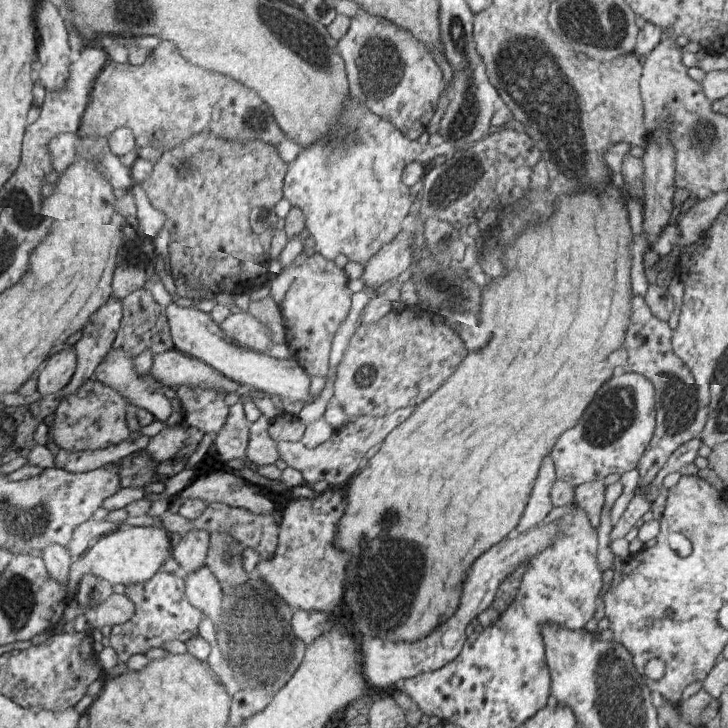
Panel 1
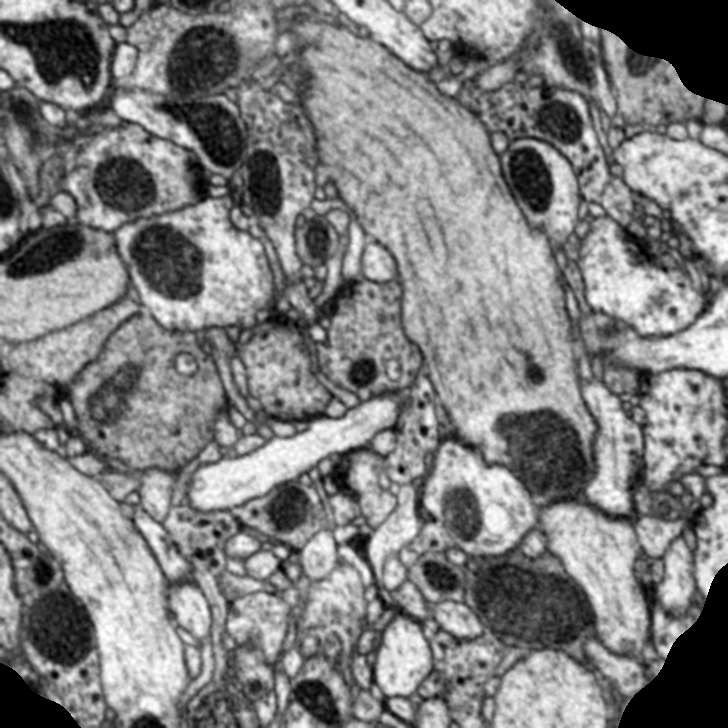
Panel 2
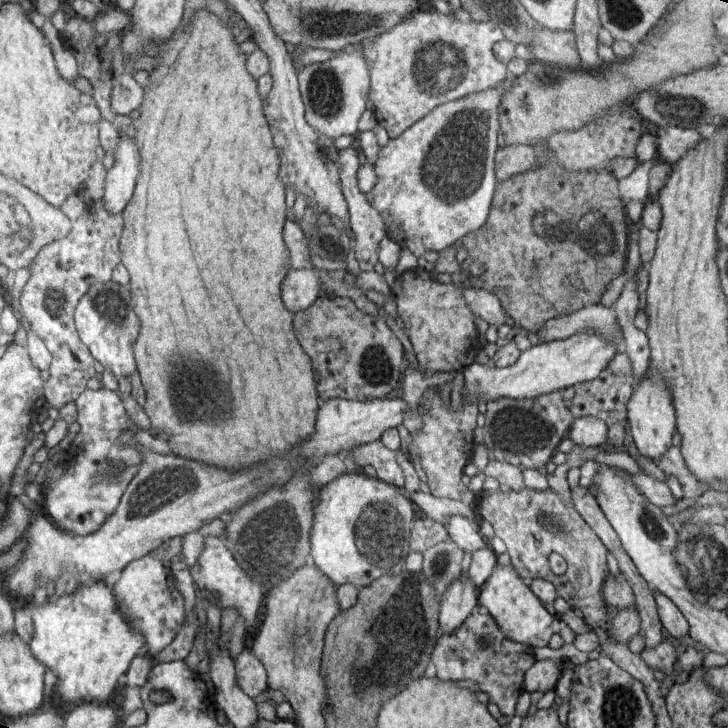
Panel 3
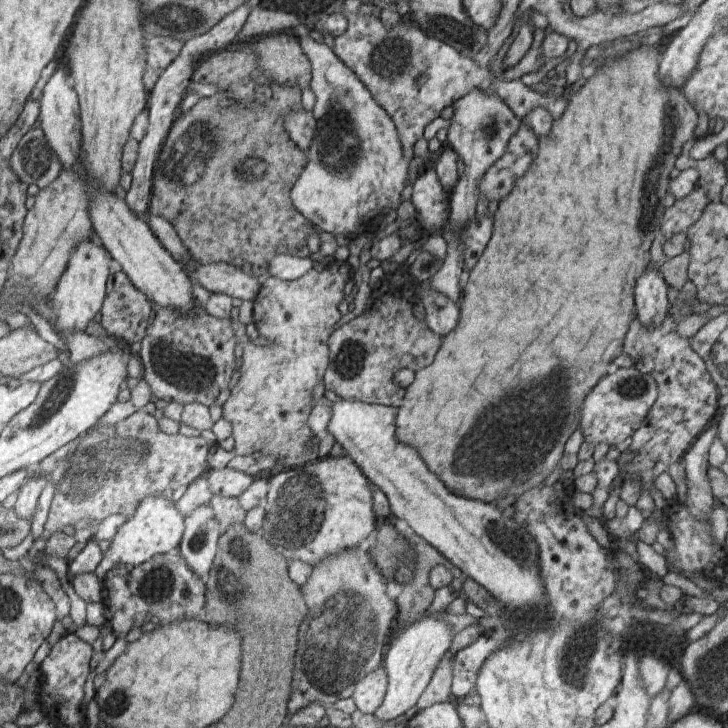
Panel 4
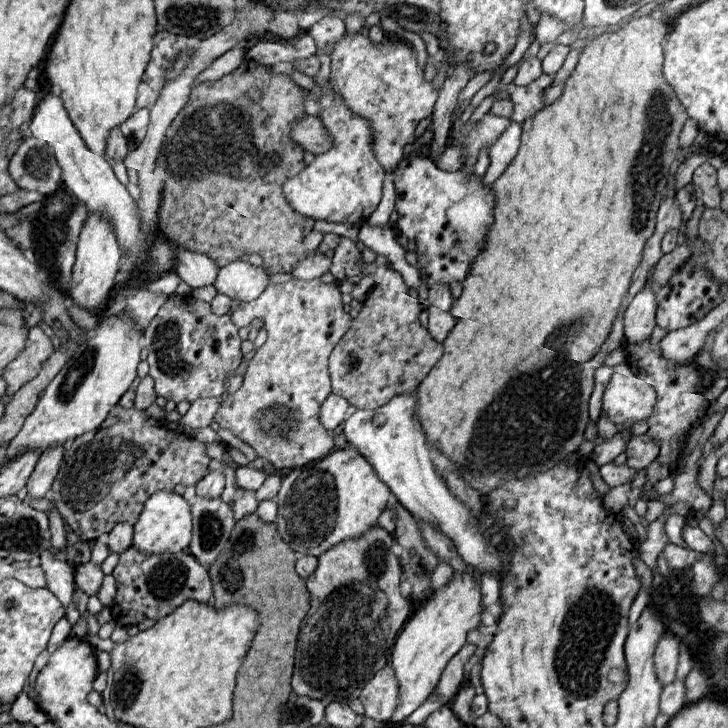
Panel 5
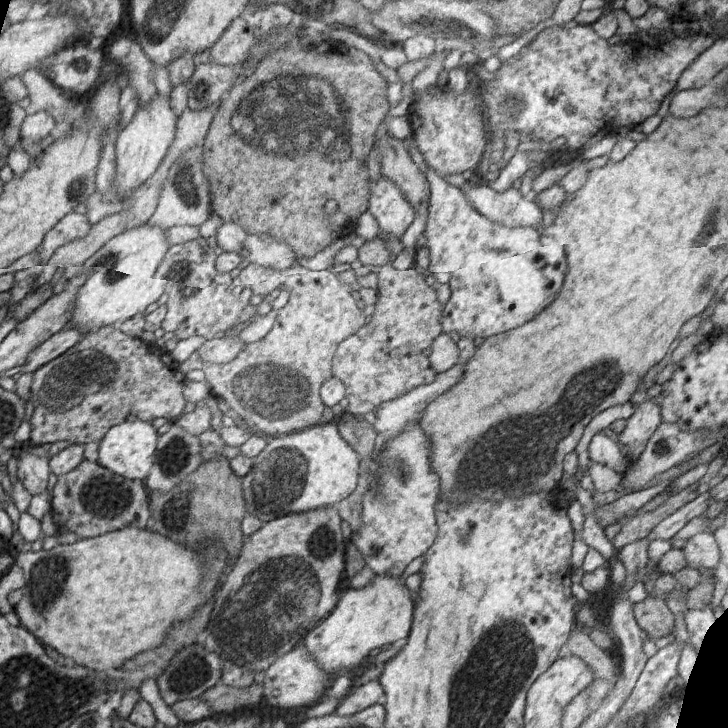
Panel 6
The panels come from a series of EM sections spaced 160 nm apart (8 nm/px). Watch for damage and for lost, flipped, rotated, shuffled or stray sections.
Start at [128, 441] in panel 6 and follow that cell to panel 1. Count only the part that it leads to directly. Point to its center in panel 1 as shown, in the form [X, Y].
[130, 556]

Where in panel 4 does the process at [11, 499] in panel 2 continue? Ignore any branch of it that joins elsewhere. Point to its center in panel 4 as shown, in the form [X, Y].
[33, 162]

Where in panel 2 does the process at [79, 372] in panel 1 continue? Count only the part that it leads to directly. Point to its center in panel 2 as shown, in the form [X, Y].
[177, 568]

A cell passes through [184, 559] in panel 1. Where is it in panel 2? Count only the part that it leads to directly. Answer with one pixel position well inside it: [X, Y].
[409, 595]

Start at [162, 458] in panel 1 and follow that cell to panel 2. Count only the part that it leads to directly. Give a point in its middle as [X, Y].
[319, 558]

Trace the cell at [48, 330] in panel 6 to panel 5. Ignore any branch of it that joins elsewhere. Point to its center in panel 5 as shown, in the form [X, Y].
[5, 484]

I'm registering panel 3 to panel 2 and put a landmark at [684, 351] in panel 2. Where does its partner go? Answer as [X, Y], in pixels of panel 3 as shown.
[105, 554]

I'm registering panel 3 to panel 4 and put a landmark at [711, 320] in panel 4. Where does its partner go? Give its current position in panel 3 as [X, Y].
[50, 209]

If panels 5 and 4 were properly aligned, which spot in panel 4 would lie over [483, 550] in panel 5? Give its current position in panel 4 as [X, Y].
[476, 547]

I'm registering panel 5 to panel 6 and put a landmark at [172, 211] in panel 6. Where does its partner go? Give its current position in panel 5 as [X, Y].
[148, 273]

